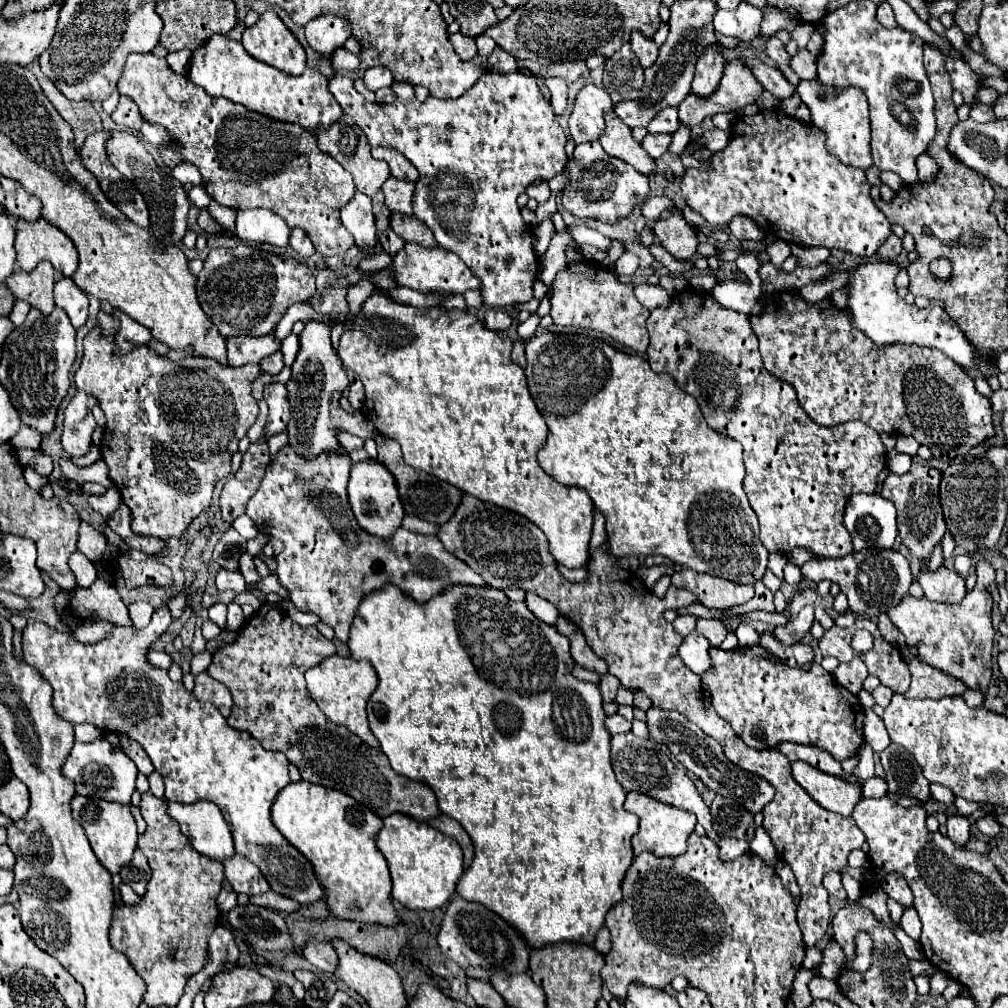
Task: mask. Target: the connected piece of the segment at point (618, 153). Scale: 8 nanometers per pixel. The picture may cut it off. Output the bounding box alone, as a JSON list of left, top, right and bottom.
[600,113,656,177]

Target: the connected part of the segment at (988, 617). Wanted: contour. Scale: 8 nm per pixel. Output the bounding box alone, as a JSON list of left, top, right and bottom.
[888,559,994,691]

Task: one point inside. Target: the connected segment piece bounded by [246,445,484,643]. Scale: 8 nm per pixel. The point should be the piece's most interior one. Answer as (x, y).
(328, 563)

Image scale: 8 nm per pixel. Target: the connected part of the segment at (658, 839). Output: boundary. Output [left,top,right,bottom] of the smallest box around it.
[624,791,696,857]

